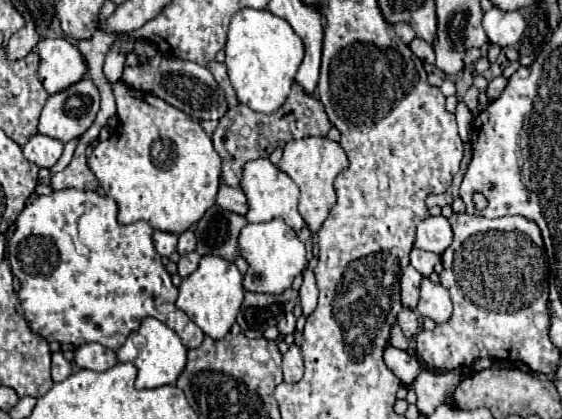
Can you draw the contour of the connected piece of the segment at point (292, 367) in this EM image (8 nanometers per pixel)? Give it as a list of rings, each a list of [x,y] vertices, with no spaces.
[[[296,344],[290,346],[290,350],[282,356],[282,372],[284,372],[284,382],[288,384],[296,384],[302,380],[302,356],[300,356],[300,348]]]

